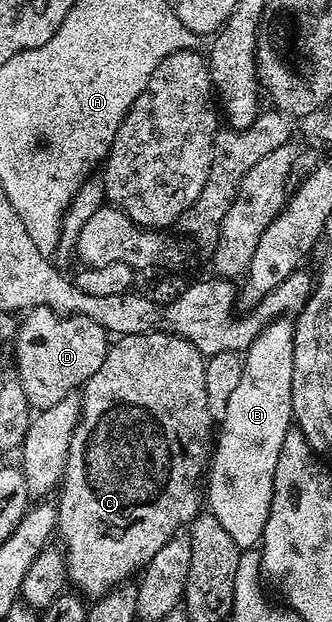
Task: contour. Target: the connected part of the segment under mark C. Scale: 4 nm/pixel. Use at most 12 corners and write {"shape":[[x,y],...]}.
{"shape":[[122,335],[56,497],[69,584],[129,582],[204,505],[206,357]]}

